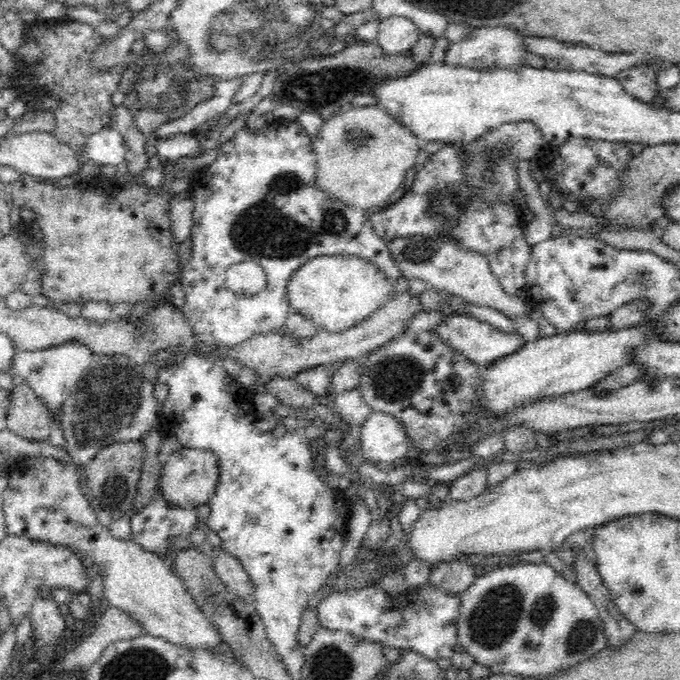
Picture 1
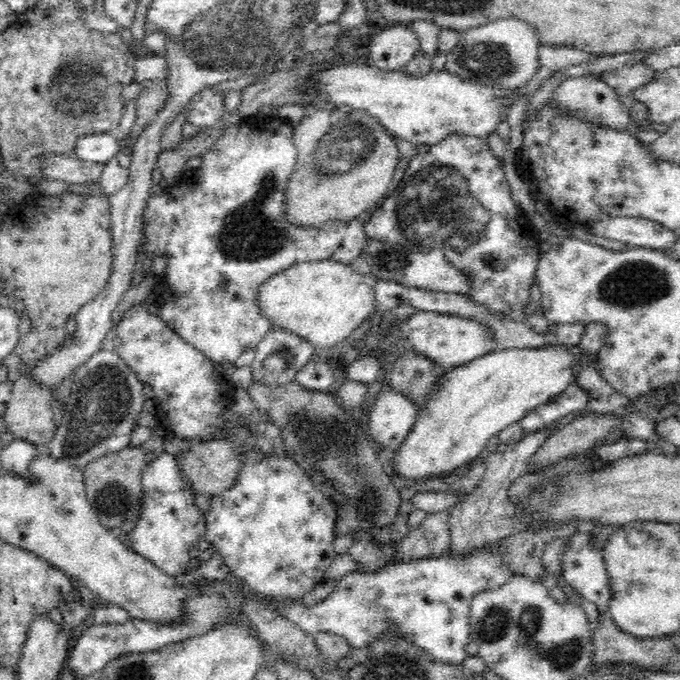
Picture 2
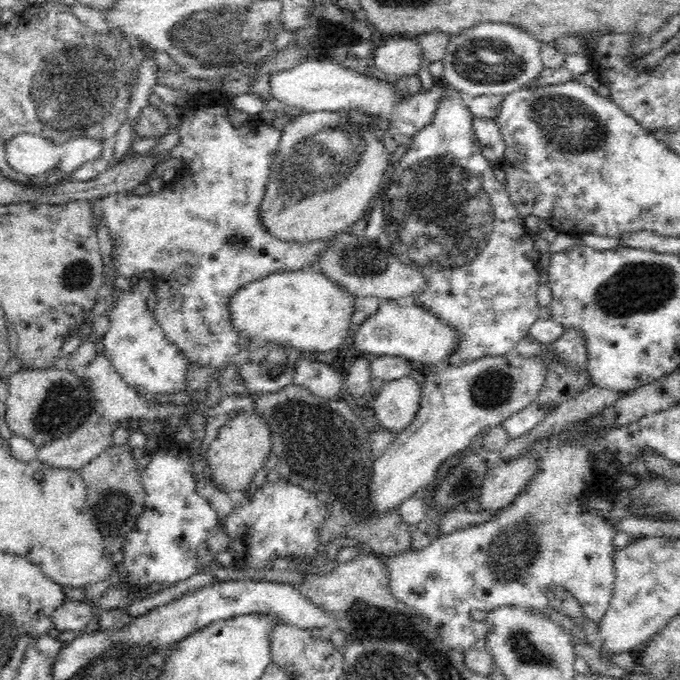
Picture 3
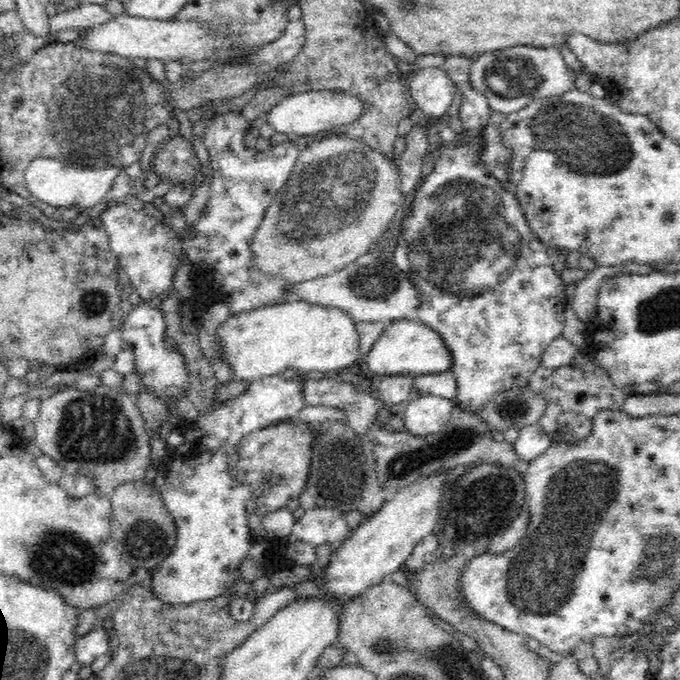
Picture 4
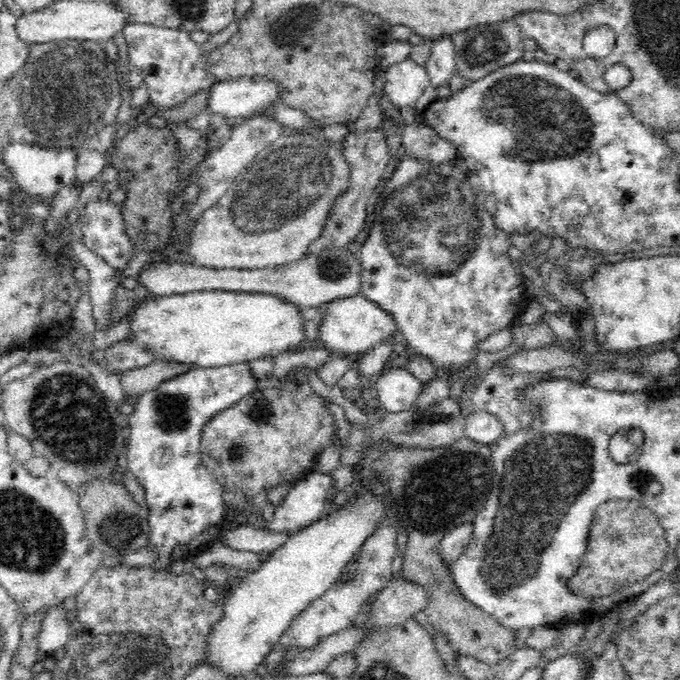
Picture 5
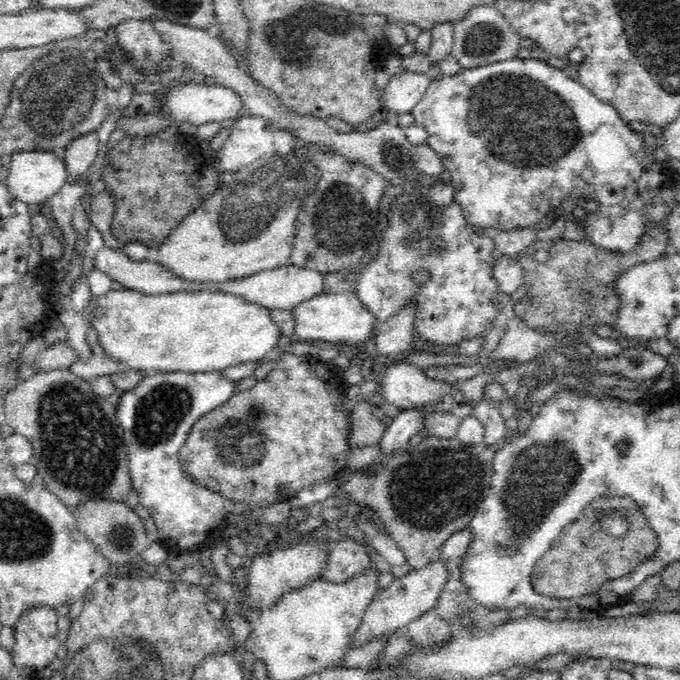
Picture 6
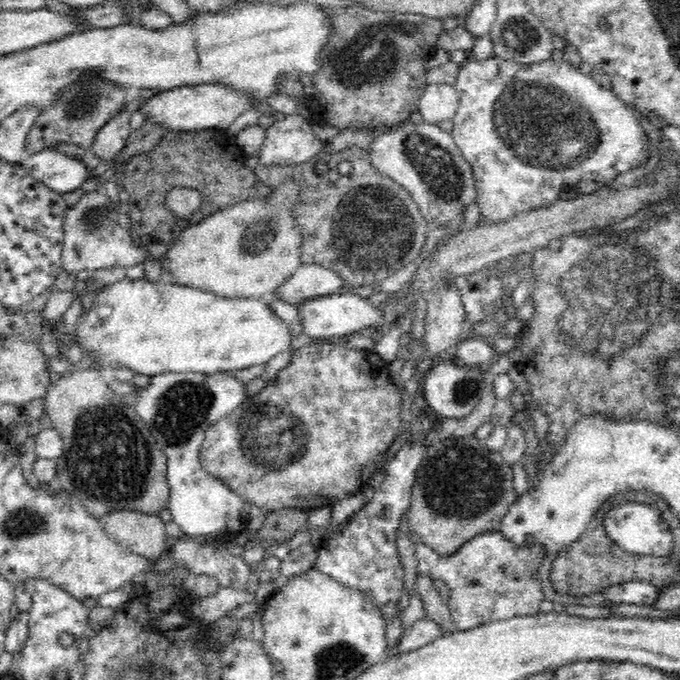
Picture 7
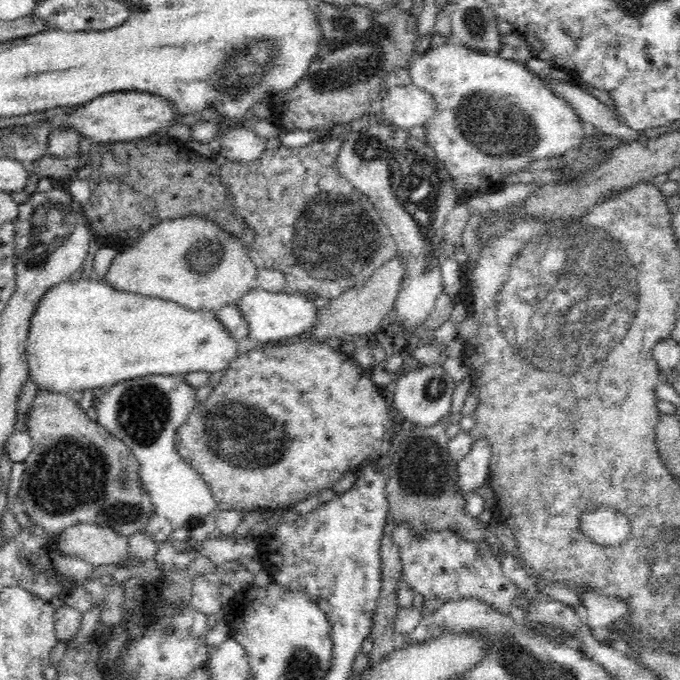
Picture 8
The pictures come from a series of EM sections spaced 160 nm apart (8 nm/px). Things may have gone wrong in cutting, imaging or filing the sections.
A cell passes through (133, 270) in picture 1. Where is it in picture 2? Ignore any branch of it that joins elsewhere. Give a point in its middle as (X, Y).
(57, 253)

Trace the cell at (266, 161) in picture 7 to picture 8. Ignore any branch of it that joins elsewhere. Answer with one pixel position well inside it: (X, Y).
(241, 145)

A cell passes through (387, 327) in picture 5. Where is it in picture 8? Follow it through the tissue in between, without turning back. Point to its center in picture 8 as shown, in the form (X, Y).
(272, 316)

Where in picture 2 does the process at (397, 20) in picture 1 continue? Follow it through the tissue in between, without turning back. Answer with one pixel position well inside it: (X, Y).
(390, 50)

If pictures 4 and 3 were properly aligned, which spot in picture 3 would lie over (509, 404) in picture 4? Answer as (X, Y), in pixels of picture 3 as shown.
(480, 385)

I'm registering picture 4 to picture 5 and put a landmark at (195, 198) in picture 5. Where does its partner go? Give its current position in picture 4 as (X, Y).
(223, 219)

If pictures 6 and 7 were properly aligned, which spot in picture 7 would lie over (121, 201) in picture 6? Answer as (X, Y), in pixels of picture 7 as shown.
(156, 198)

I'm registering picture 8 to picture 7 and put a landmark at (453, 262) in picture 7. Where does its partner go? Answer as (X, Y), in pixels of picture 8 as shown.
(419, 261)

